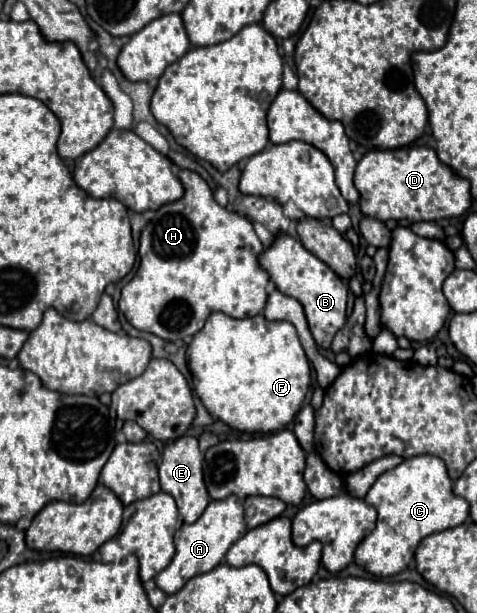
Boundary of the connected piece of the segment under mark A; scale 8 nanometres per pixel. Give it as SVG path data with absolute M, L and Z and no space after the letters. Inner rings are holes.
M231 495L231 497L221 499L221 501L211 501L207 505L207 509L203 511L203 515L195 523L183 523L181 529L175 533L177 553L175 553L173 561L169 563L169 567L165 567L155 577L157 587L165 595L177 593L191 577L207 573L213 567L217 567L223 561L229 547L235 541L239 541L245 533L247 533L247 525L243 521L243 505L241 505L241 499L237 495Z

